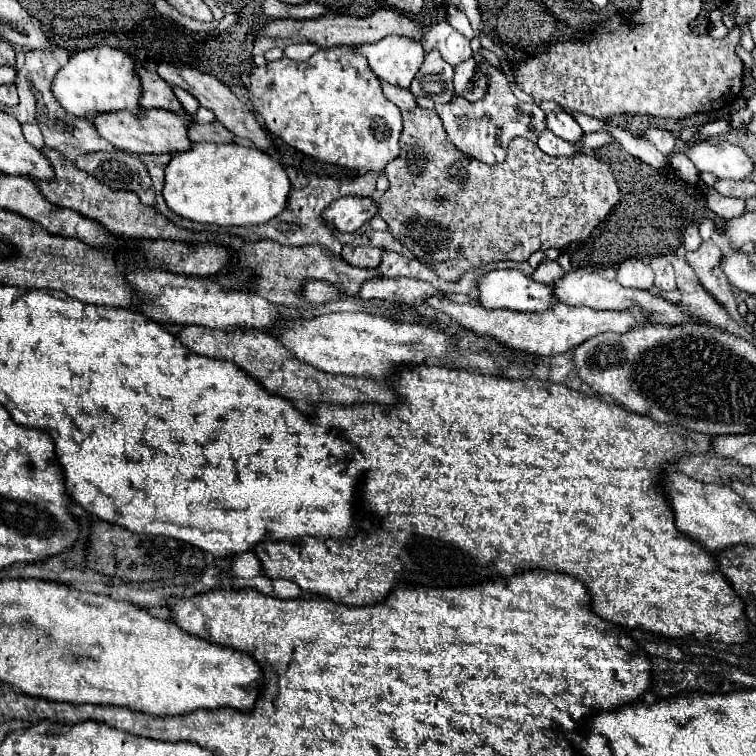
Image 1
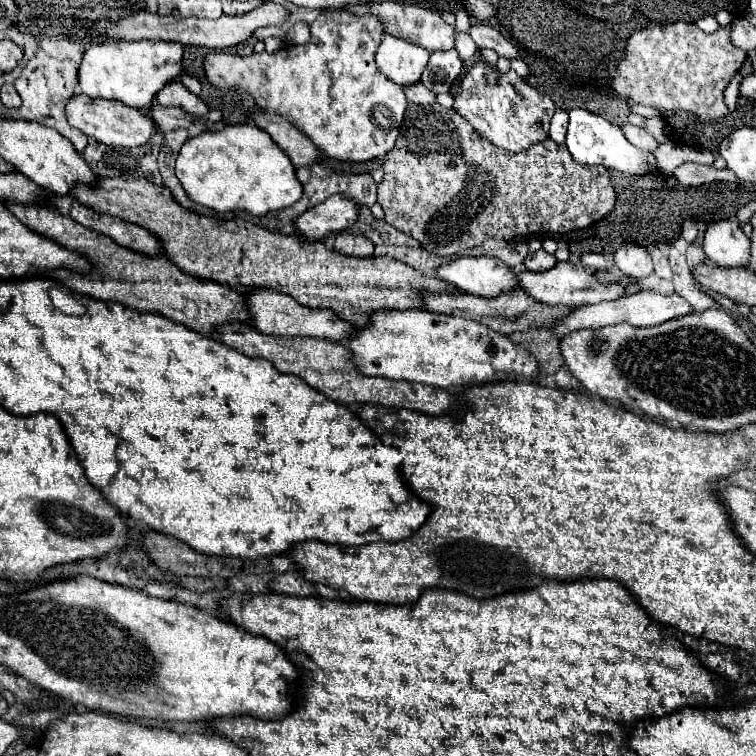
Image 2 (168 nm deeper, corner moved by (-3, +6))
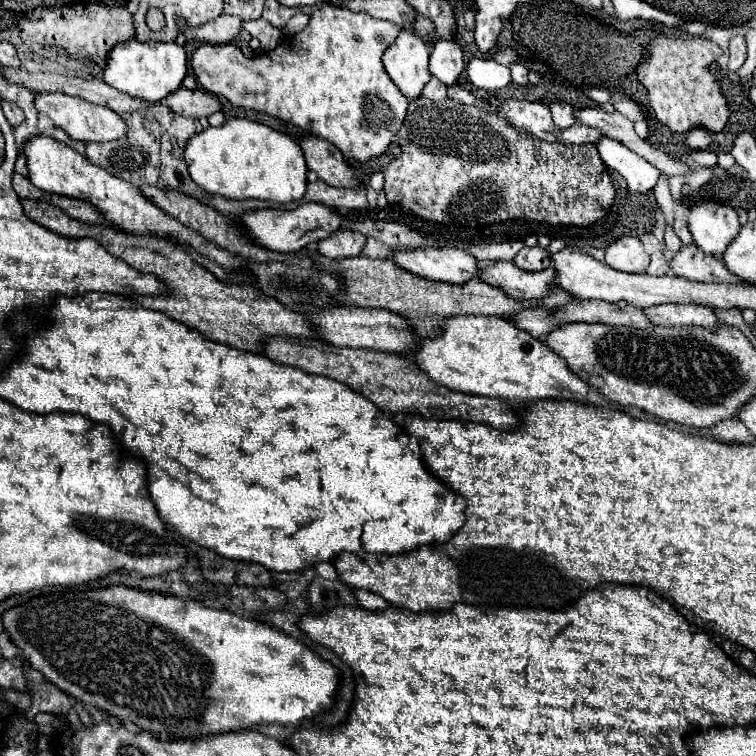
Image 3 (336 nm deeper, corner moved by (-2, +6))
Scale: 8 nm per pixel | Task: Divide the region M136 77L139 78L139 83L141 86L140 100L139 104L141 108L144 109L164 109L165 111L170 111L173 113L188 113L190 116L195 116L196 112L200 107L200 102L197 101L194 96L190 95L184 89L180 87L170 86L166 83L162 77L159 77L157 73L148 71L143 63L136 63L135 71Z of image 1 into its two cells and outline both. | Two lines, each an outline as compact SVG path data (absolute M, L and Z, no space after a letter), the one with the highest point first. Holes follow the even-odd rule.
M136 63L136 77L141 86L139 104L144 109L164 109L173 113L184 113L180 102L174 96L173 86L166 83L157 73L148 71L143 63Z
M173 86L173 92L174 96L176 96L178 99L178 102L180 102L184 112L188 113L190 116L195 116L200 107L200 102L198 102L194 96L190 95L190 93L184 91L184 89L181 89L180 87Z

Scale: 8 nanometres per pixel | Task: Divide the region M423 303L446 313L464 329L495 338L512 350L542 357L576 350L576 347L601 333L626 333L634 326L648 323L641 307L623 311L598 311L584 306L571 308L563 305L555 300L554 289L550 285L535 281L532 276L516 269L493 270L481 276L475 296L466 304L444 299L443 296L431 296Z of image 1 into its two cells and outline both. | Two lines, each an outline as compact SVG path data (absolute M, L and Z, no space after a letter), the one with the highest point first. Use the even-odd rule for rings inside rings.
M516 269L493 270L488 275L479 278L476 285L475 296L487 309L513 309L514 312L542 313L550 309L551 305L557 304L554 289L532 279L532 276L525 275Z
M431 296L423 301L424 304L436 311L446 313L448 317L460 324L464 329L473 331L481 336L489 336L501 341L507 348L518 352L525 352L537 356L547 357L560 355L576 350L592 337L601 333L626 333L634 326L647 324L645 311L641 307L634 307L623 311L598 311L584 306L571 308L557 302L550 309L542 313L514 312L513 309L487 309L479 304L476 296L472 296L466 304L444 299L443 296Z

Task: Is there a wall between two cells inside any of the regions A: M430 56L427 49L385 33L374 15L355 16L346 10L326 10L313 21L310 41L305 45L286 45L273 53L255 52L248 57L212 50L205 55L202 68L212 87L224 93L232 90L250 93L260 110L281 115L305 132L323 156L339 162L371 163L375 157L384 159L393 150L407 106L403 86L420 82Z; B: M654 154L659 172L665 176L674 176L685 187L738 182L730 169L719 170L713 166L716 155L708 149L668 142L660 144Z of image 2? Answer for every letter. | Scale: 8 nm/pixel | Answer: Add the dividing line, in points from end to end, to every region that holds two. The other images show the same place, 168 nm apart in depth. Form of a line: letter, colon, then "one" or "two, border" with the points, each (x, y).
A: two, border (385, 33), (374, 52), (374, 63), (388, 78), (402, 86)
B: two, border (712, 166), (686, 161), (679, 164), (671, 172), (672, 175)

